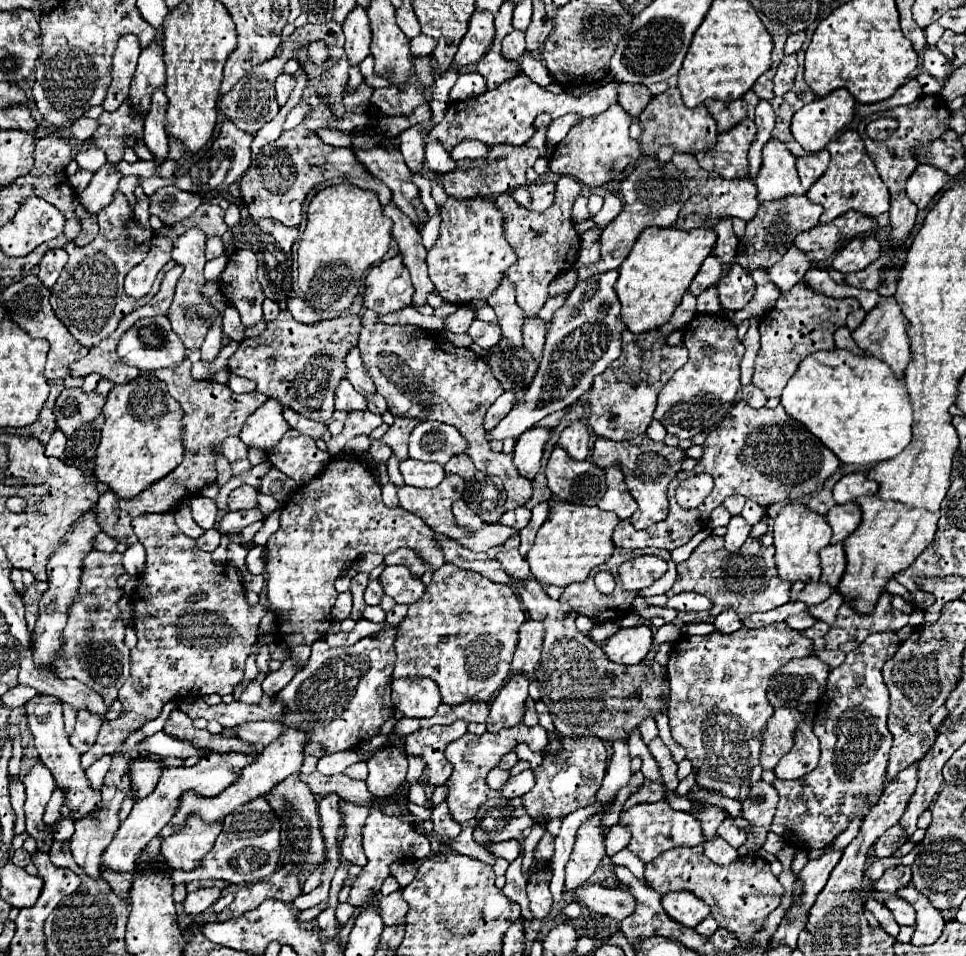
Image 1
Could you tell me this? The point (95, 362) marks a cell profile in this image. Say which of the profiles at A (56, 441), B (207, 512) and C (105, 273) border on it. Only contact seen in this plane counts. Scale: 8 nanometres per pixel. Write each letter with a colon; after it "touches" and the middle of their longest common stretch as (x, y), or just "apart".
A: apart
B: apart
C: touches (100, 341)

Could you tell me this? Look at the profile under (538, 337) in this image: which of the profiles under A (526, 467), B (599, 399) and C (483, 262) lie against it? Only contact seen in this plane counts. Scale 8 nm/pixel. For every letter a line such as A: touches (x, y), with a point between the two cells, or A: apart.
A: apart
B: apart
C: apart

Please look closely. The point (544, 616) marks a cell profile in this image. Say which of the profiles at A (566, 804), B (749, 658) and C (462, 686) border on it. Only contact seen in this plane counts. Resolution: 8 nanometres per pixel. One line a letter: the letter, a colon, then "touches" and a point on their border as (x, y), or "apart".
A: touches (579, 735)
B: touches (666, 683)
C: touches (492, 582)

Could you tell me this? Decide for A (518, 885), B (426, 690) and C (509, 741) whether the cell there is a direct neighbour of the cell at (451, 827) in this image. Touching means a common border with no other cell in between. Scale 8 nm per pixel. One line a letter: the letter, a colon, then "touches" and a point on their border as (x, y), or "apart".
A: apart
B: apart
C: touches (450, 813)

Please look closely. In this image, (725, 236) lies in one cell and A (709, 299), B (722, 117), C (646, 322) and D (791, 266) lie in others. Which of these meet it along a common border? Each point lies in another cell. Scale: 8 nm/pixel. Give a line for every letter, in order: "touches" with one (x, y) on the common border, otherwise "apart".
A: apart
B: apart
C: touches (715, 240)
D: apart

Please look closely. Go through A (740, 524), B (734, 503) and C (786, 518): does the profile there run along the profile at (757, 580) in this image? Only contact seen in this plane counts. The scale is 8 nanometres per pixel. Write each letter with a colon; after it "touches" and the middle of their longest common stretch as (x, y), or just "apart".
A: touches (736, 549)
B: apart
C: touches (776, 567)

